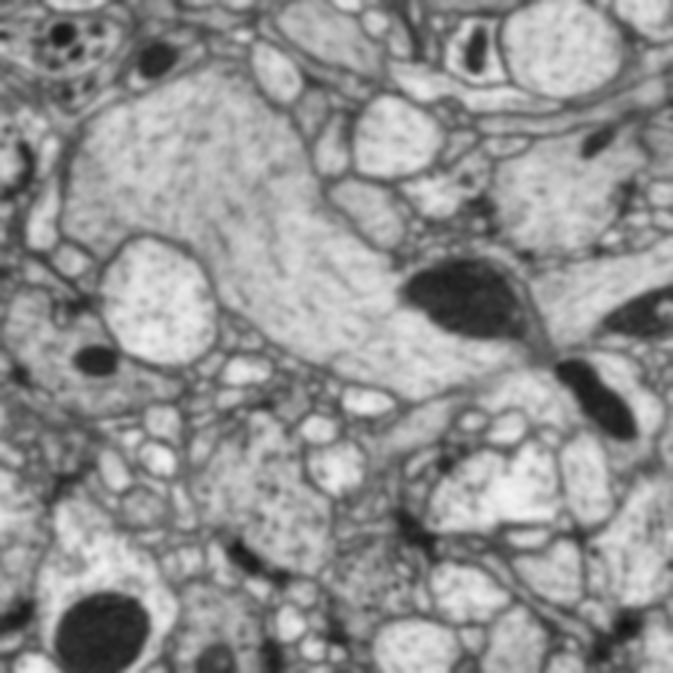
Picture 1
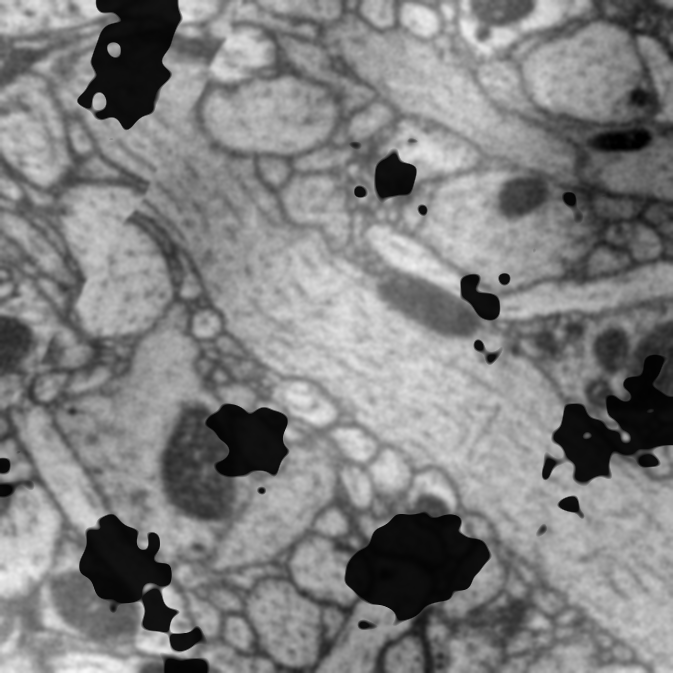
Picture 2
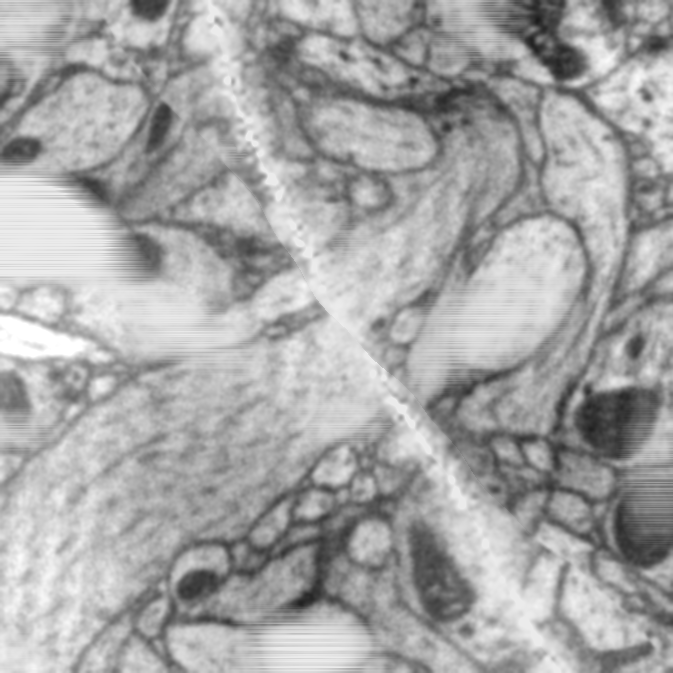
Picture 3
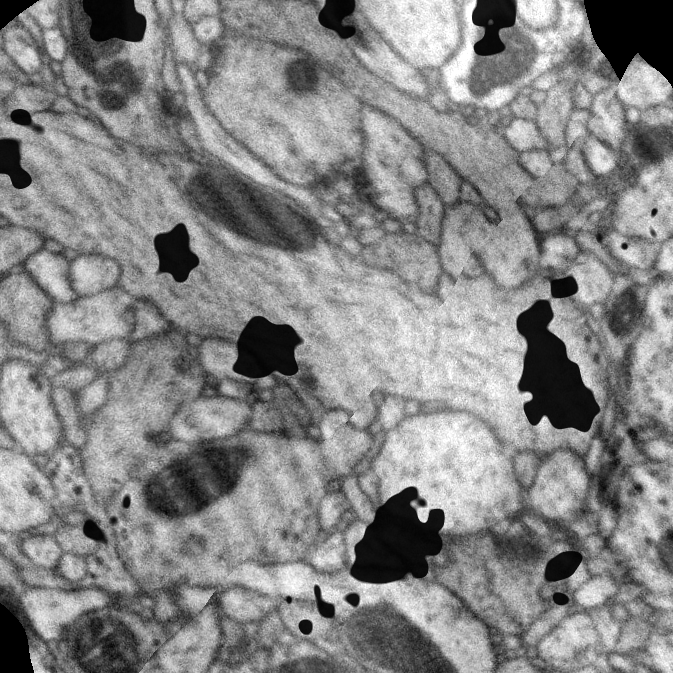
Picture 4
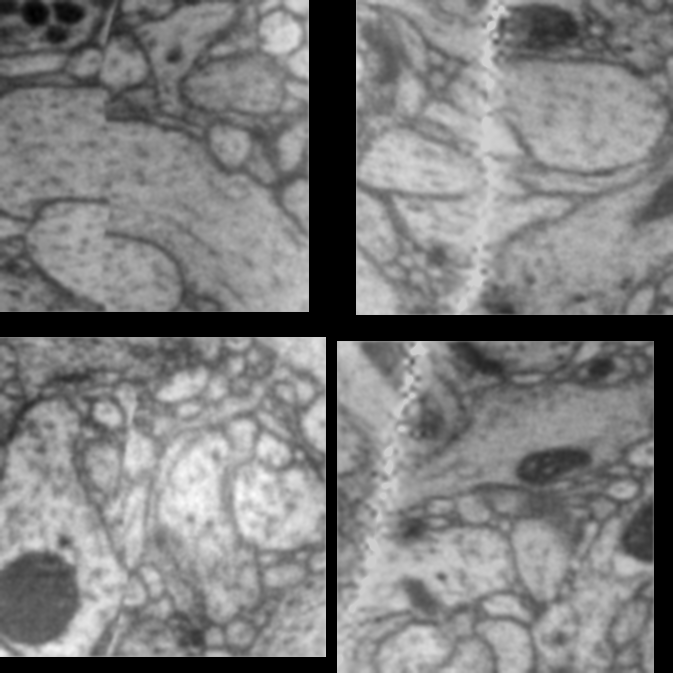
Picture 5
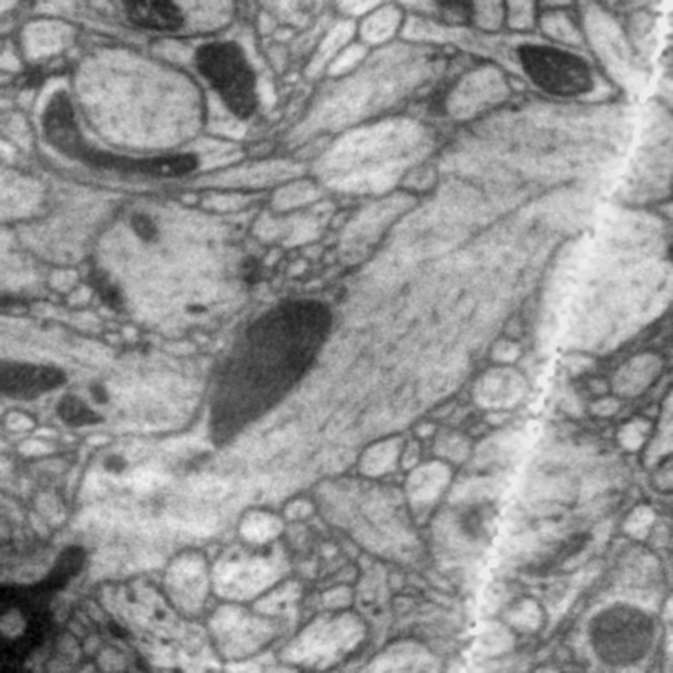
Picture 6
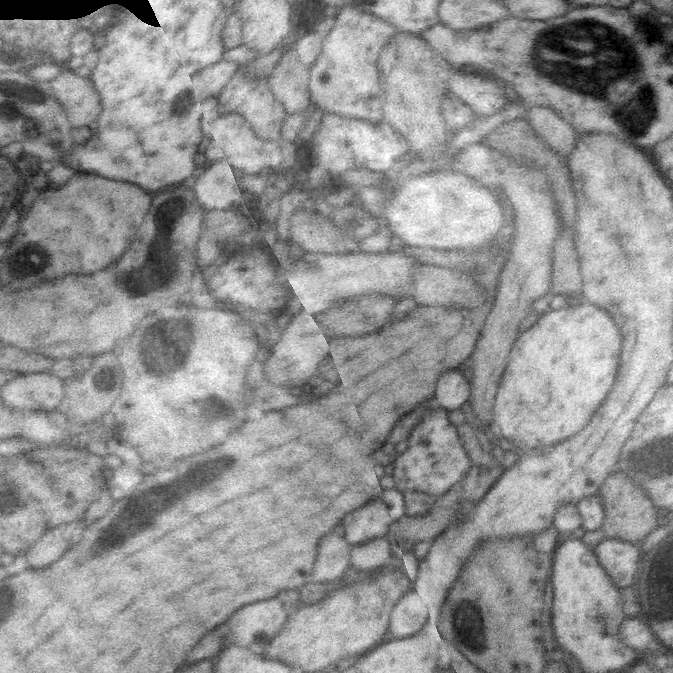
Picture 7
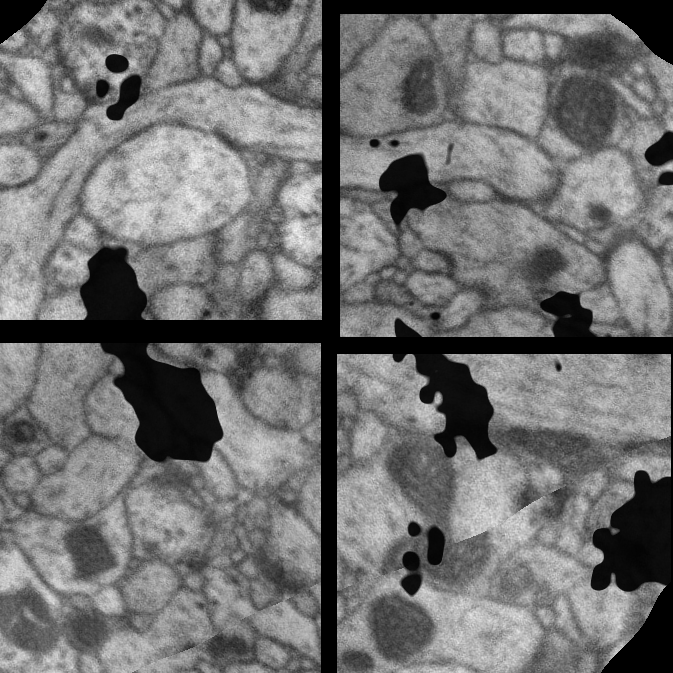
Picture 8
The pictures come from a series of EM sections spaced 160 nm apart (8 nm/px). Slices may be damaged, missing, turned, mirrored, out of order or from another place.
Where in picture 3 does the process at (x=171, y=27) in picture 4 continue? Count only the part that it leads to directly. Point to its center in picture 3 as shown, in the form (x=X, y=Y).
(x=45, y=303)

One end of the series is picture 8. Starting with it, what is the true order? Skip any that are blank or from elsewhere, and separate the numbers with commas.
8, 7, 3, 2, 4, 6, 1, 5

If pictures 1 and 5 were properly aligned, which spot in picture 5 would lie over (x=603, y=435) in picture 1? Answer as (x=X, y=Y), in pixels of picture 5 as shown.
(x=553, y=552)

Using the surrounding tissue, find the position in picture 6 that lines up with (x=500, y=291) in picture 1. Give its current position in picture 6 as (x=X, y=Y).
(x=251, y=356)

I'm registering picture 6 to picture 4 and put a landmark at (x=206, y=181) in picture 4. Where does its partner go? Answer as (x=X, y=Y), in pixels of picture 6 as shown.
(x=223, y=378)

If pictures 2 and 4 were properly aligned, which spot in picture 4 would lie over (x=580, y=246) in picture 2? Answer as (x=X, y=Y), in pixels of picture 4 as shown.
(x=219, y=63)

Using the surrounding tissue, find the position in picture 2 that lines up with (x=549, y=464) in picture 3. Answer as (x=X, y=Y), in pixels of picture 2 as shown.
(x=21, y=404)

